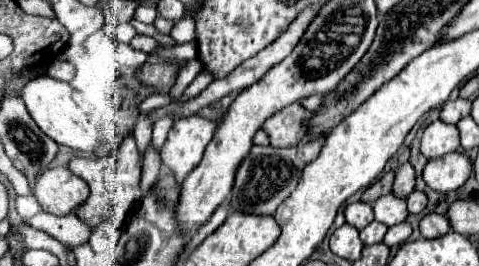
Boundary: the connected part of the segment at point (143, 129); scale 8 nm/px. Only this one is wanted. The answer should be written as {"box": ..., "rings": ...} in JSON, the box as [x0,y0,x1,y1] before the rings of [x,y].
{"box":[134,114,152,158],"rings":[[[146,114],[138,116],[138,122],[134,126],[134,138],[136,138],[136,144],[138,144],[138,152],[140,156],[144,158],[150,142],[152,142],[152,128],[150,128],[150,122],[146,120]]]}

